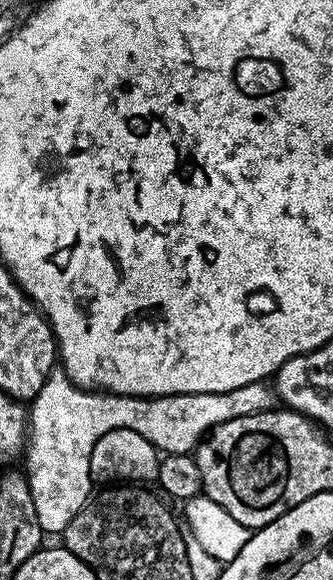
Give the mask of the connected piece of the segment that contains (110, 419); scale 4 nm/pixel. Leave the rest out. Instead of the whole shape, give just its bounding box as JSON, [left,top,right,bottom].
[25,368,277,548]

